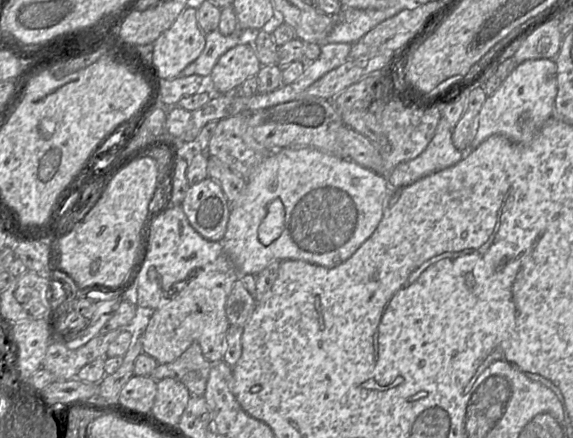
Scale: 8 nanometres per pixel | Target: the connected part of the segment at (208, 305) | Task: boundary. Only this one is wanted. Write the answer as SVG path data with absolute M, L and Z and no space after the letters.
M226 254L197 270L188 278L188 284L183 290L154 310L143 334L143 352L153 357L158 364L167 364L175 361L192 344L197 343L209 362L223 360L227 349L227 331L230 327L226 302L239 278L239 272Z

